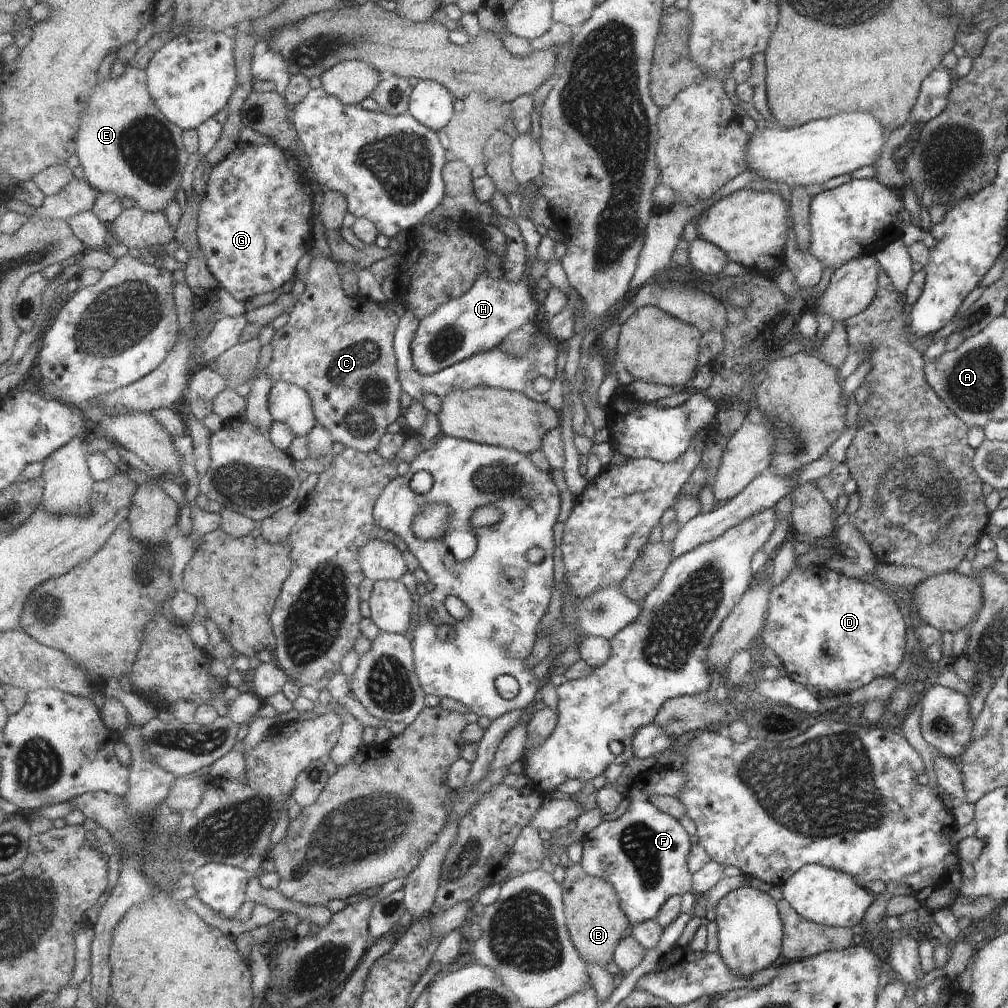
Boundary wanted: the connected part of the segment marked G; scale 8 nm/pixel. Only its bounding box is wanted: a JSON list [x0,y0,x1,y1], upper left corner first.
[199,143,316,301]

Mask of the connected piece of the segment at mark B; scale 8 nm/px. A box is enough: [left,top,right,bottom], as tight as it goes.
[562,864,635,967]

